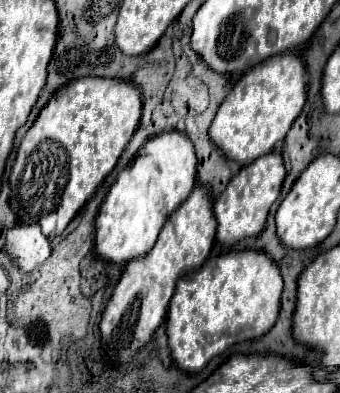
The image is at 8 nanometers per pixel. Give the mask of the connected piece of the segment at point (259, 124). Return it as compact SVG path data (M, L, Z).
M280 53L250 69L230 91L210 125L210 137L232 161L248 165L276 149L306 103L306 69L298 55Z

